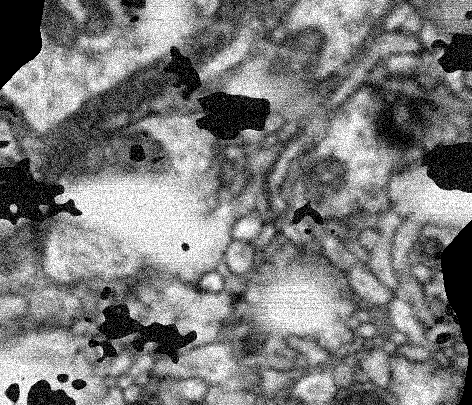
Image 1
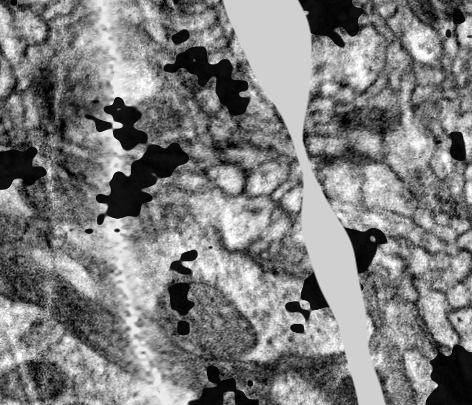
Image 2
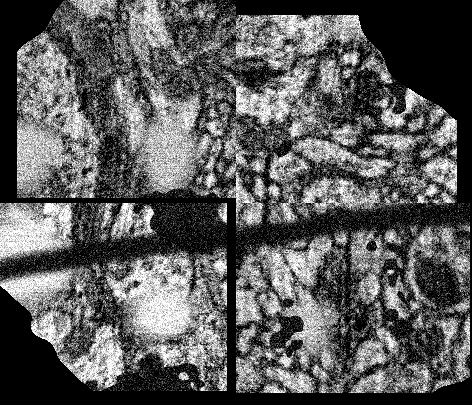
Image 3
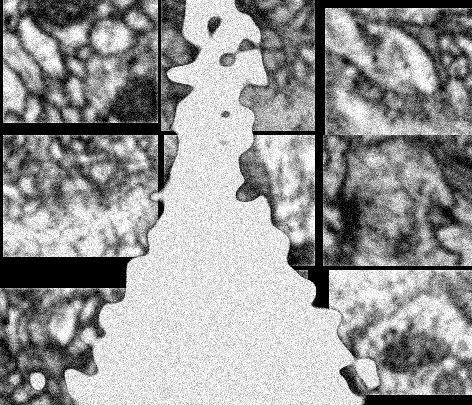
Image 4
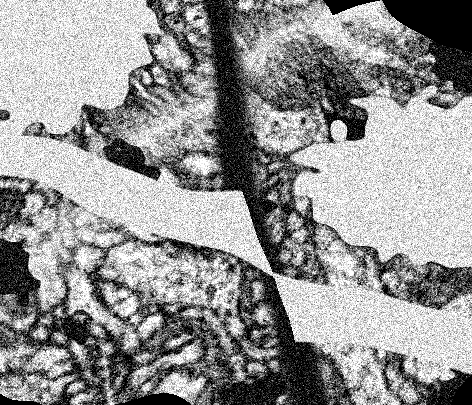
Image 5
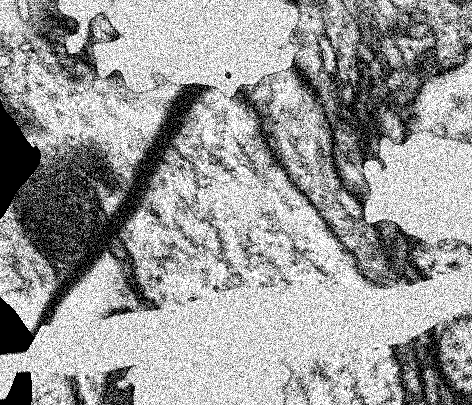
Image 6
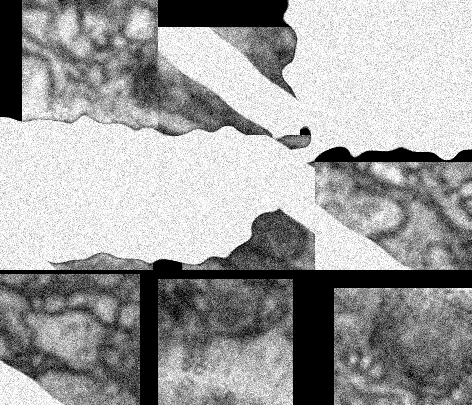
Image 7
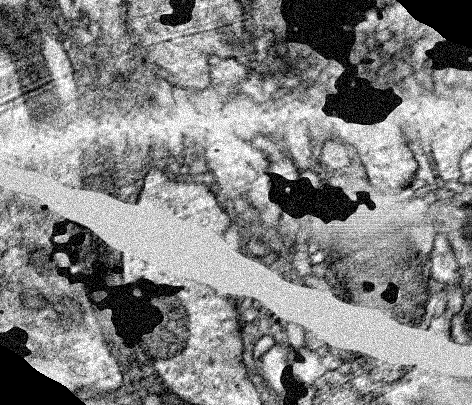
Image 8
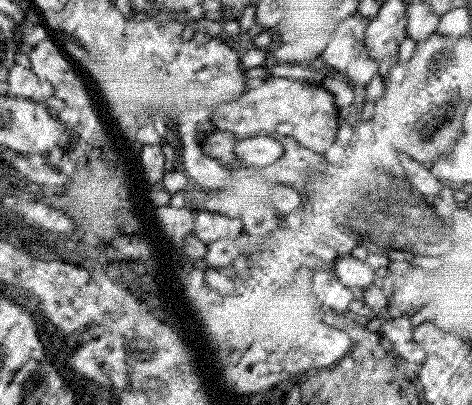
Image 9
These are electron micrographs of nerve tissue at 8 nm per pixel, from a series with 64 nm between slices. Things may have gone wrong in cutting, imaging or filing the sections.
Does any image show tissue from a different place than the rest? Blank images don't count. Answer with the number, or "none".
6

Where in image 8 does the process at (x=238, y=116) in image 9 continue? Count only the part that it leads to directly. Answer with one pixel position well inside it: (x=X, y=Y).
(x=384, y=151)

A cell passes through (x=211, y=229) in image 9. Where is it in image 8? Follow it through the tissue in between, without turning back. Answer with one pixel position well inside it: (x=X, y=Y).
(x=269, y=214)

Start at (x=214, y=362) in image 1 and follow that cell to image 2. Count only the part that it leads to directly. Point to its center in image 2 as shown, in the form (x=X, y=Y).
(x=410, y=148)

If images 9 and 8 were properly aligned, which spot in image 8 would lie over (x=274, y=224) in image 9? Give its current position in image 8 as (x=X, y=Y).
(x=297, y=239)

